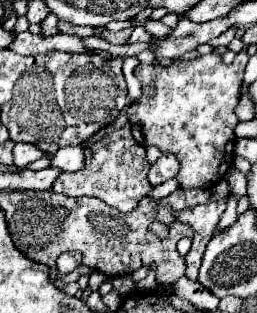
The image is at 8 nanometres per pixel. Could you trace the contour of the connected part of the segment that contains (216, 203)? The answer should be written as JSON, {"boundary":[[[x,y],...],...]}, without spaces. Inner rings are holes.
{"boundary":[[[210,198],[208,204],[200,204],[200,206],[194,206],[194,208],[184,210],[184,212],[178,214],[178,218],[182,222],[186,222],[194,228],[192,248],[186,254],[186,276],[190,280],[198,278],[198,268],[200,268],[204,248],[206,248],[208,240],[212,238],[212,232],[218,226],[220,216],[222,216],[224,210],[226,210],[226,200]]]}

